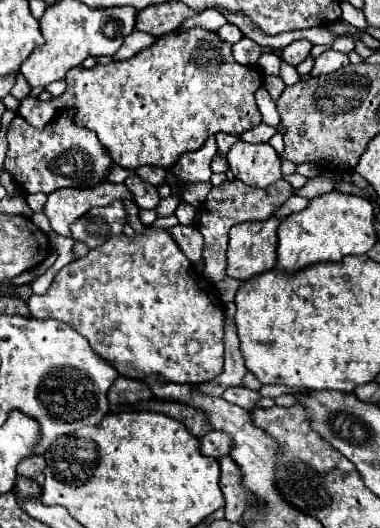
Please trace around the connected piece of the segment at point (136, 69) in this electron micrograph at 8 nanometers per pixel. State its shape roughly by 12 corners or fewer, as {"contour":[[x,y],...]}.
{"contour":[[204,27],[74,67],[64,107],[116,165],[168,169],[262,121],[262,75]]}

